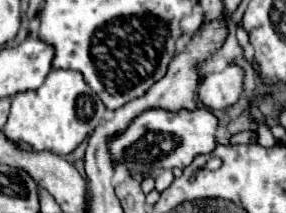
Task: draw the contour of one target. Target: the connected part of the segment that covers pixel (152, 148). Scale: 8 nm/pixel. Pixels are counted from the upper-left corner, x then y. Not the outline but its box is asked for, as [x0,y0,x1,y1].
[111,108,219,176]

